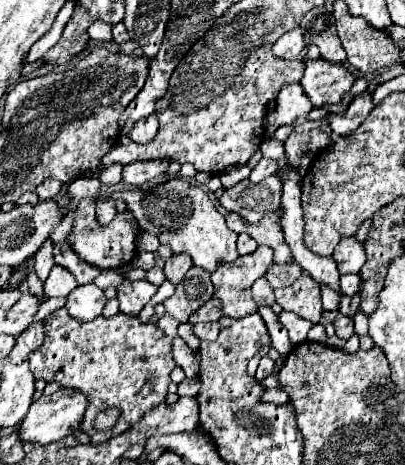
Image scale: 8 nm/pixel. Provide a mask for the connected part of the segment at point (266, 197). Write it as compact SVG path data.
M276 175L262 182L252 183L248 178L236 186L224 190L220 196L220 206L226 212L234 212L252 224L258 224L266 212L281 207L282 183Z

